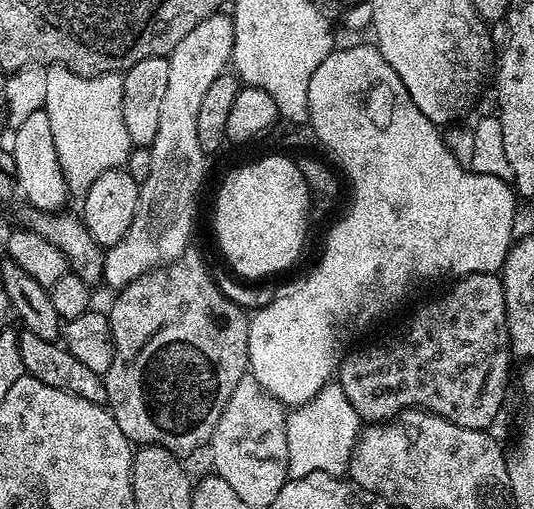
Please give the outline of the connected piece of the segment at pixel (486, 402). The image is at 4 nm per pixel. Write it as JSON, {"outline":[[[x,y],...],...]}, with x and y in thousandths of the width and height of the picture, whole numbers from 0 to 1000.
{"outline":[[[931,536],[878,538],[875,546],[856,548],[850,562],[830,585],[813,585],[798,593],[760,633],[760,642],[747,656],[732,660],[725,672],[708,672],[702,680],[685,680],[680,688],[657,686],[640,707],[640,717],[629,729],[629,750],[644,762],[644,778],[667,802],[670,819],[685,833],[727,829],[732,821],[745,819],[757,806],[798,806],[805,813],[824,817],[831,825],[846,825],[846,833],[861,833],[861,841],[884,841],[886,845],[916,847],[918,835],[933,821],[940,806],[940,788],[948,782],[948,749],[955,743],[955,711],[959,713],[959,690],[955,686],[955,646],[951,644],[951,621],[948,619],[948,591],[944,589],[944,566],[940,548]]]}

